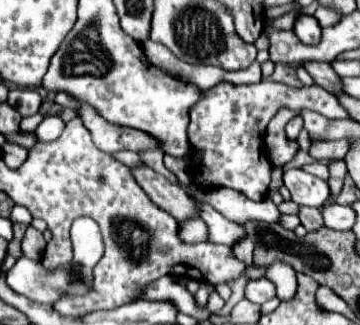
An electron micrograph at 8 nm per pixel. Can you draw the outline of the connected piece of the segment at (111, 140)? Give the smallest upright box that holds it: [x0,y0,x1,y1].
[79,102,159,154]

